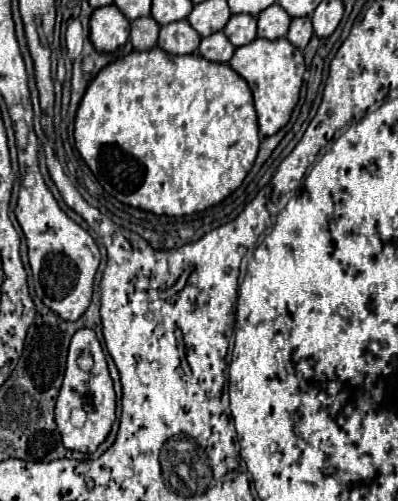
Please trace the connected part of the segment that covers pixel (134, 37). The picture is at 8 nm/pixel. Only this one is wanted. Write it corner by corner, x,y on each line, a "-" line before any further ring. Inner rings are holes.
143,16
131,22
131,44
135,50
151,50
157,44
159,24
151,16

